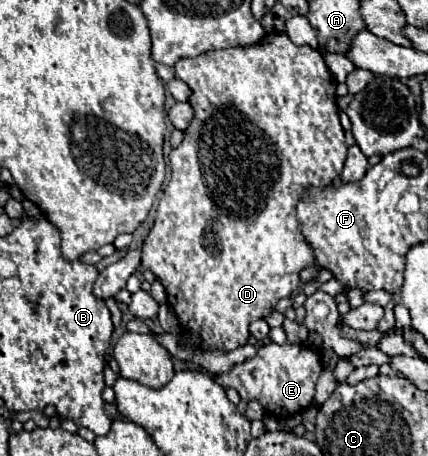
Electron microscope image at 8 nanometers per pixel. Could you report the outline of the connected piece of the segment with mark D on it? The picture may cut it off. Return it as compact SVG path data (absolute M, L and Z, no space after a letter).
M269 32L259 44L253 44L253 46L209 50L195 58L179 60L173 68L175 68L175 78L183 80L191 88L189 104L193 108L195 120L199 120L203 126L199 132L185 132L183 142L169 154L171 180L159 200L155 224L141 248L141 266L149 268L163 282L167 290L167 300L187 332L197 332L205 346L227 352L227 350L245 346L249 338L249 330L247 330L249 322L257 318L267 318L273 306L277 304L277 300L291 296L291 292L299 286L299 272L307 266L313 266L313 250L305 244L301 236L299 222L295 218L295 206L305 188L309 186L325 188L343 170L343 164L347 158L347 146L345 146L343 126L339 124L339 108L337 108L337 96L335 96L337 82L329 74L329 68L325 66L325 60L319 54L319 50L311 46L299 48L291 44L287 34L281 34L281 32Z

